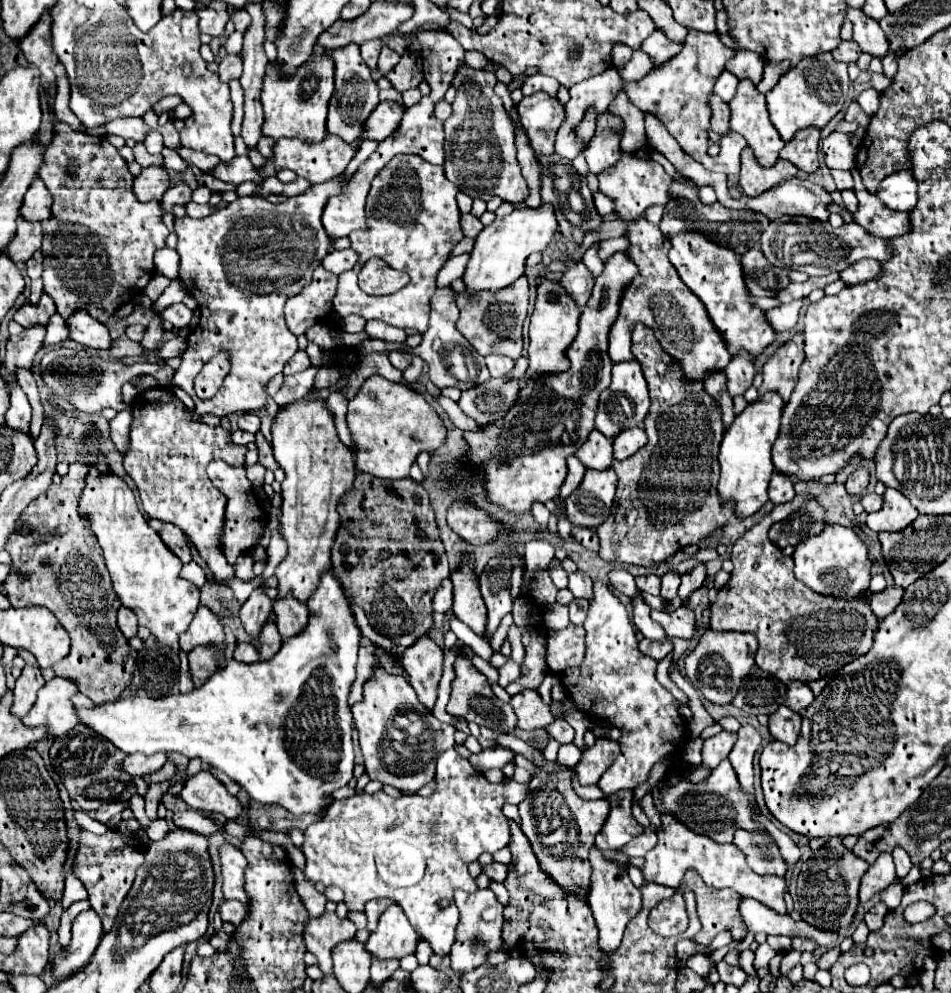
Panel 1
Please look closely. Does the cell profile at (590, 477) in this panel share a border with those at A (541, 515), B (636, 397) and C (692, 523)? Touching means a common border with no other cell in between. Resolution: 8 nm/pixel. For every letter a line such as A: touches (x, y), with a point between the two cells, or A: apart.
A: apart
B: apart
C: touches (613, 498)

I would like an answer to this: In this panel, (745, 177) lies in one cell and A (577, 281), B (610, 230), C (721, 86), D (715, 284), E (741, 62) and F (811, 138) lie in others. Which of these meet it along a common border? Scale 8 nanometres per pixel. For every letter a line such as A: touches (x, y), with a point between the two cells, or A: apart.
A: apart
B: apart
C: apart
D: apart
E: apart
F: touches (790, 162)

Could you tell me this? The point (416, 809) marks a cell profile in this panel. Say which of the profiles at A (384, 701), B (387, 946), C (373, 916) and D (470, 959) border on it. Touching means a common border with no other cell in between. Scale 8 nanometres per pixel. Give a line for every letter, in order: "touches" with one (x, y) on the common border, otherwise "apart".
A: touches (437, 760)
B: touches (405, 915)
C: touches (376, 899)
D: touches (459, 913)

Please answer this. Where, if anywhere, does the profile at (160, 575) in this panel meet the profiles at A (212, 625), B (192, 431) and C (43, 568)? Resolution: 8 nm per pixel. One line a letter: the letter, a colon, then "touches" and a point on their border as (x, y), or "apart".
A: touches (187, 628)
B: touches (141, 509)
C: touches (94, 533)

